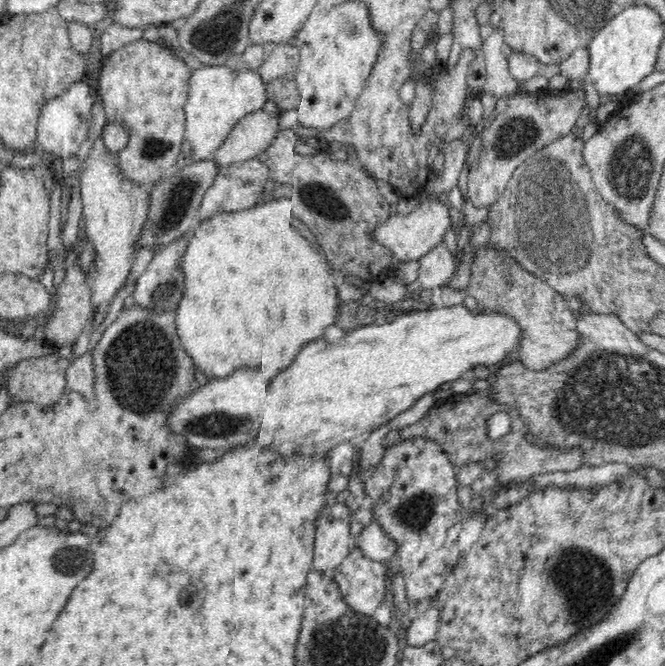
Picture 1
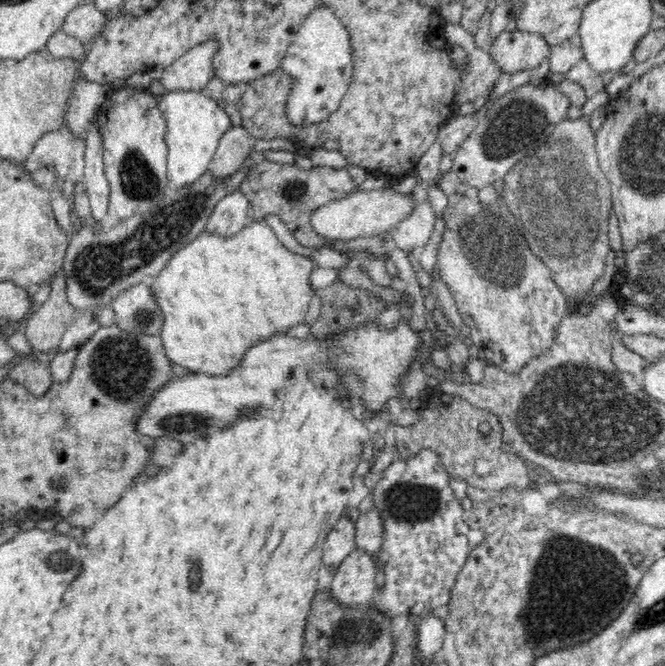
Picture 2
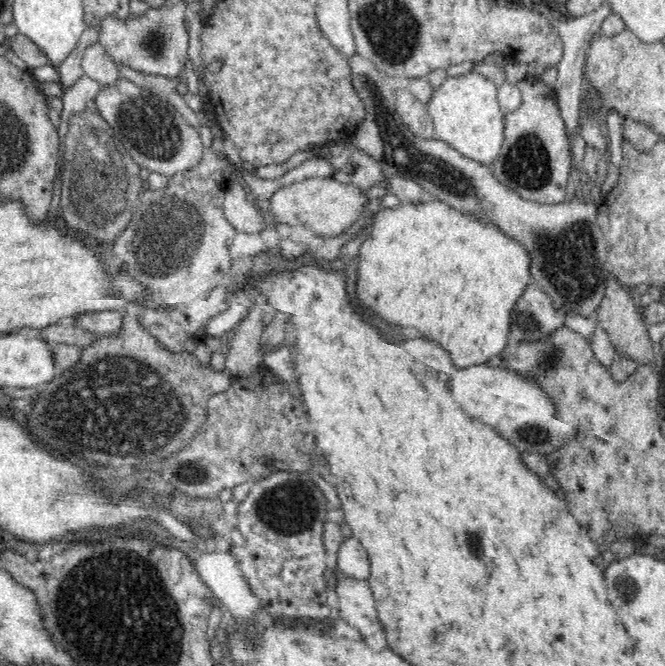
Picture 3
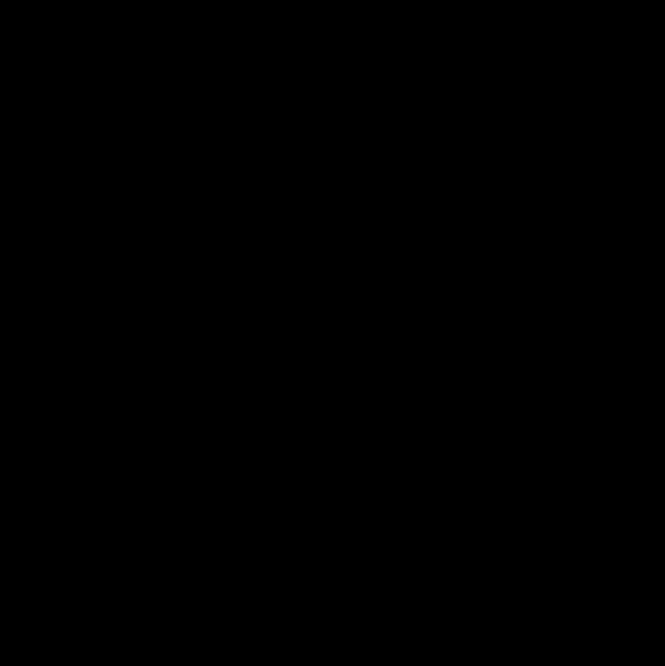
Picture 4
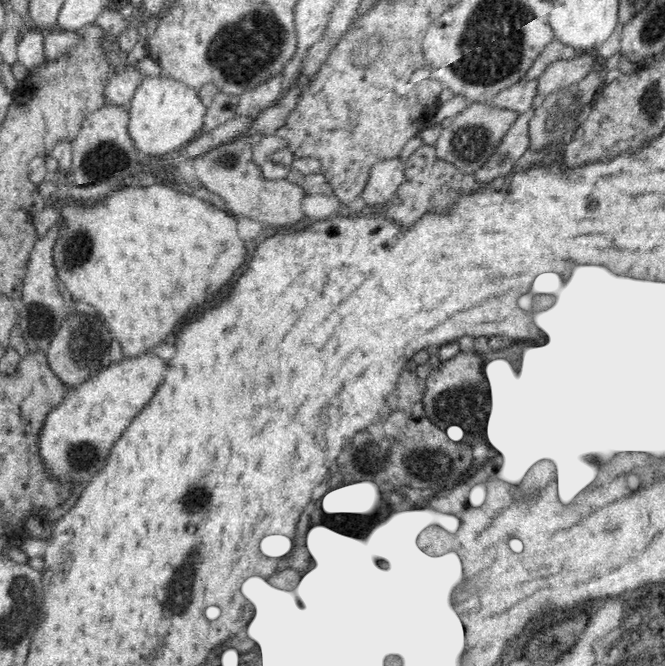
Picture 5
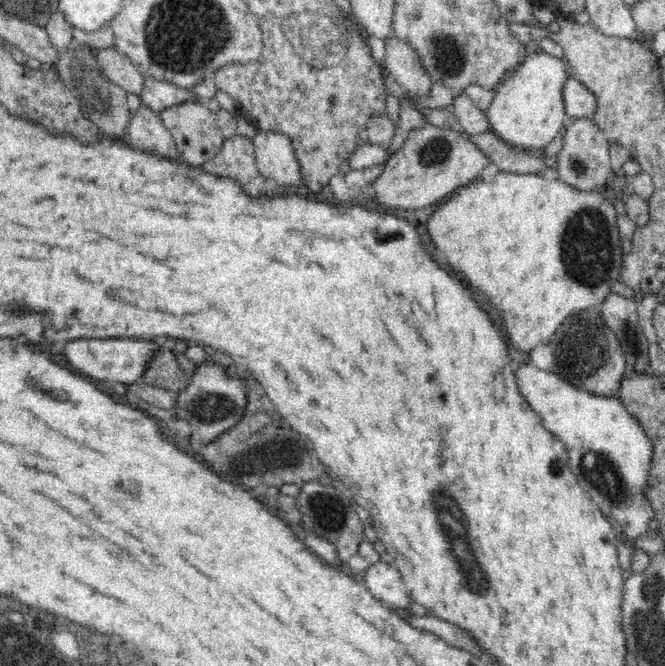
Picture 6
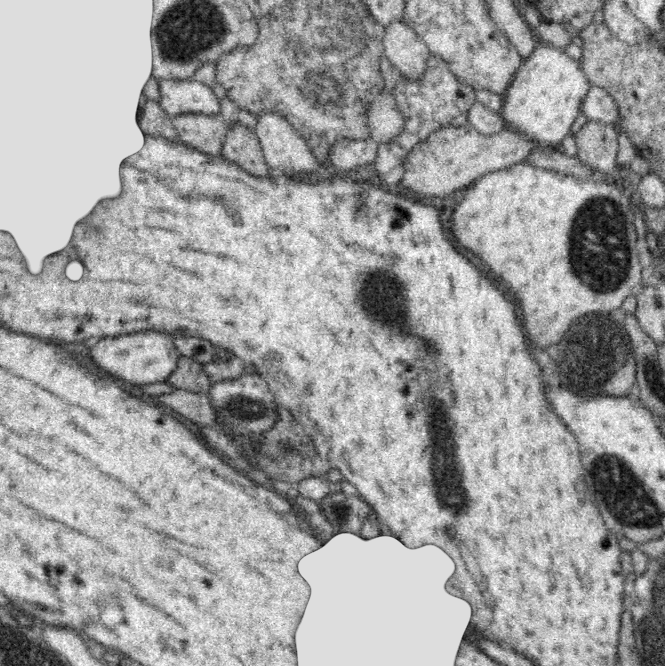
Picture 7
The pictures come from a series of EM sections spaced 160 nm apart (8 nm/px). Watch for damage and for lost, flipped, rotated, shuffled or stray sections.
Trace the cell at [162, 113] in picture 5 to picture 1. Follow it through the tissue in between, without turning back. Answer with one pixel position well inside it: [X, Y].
[219, 96]

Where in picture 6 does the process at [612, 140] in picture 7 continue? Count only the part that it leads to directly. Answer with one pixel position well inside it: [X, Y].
[584, 162]

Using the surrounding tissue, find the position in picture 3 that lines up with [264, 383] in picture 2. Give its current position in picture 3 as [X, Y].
[416, 389]

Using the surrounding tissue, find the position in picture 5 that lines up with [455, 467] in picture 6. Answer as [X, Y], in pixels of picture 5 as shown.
[199, 468]

